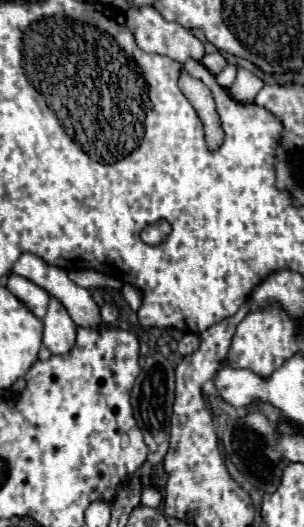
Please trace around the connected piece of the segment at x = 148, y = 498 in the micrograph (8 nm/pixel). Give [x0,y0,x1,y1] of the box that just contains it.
[142,488,162,508]

